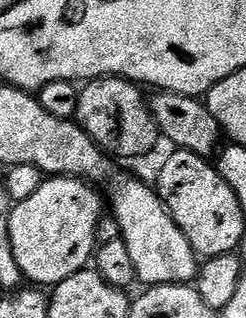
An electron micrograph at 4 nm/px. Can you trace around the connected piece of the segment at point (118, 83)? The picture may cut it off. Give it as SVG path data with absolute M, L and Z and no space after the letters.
M118 77L84 82L79 93L74 122L108 156L116 160L139 159L161 143L159 126L151 112L148 96L143 96L143 91L140 84Z

